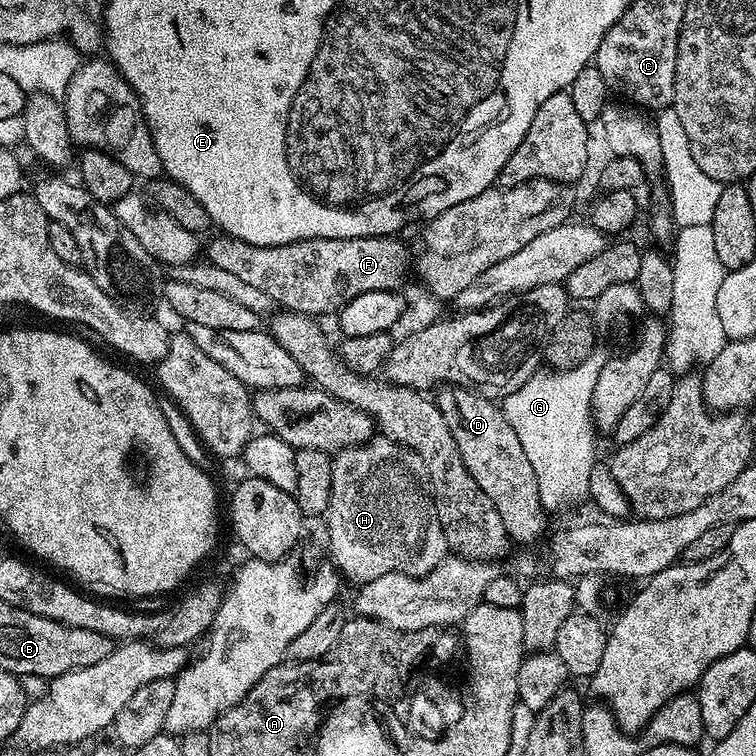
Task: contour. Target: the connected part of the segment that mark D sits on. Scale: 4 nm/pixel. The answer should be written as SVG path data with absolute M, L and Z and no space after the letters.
M444 386L435 393L434 399L438 410L442 410L442 418L446 418L446 426L450 426L450 434L454 434L454 446L458 446L458 454L462 454L462 462L466 462L466 470L470 470L470 478L482 486L486 498L494 502L494 510L502 518L502 526L506 526L506 534L513 545L532 544L544 536L548 528L549 513L542 506L542 498L538 494L538 478L534 478L534 466L530 466L530 458L526 458L526 450L522 450L522 442L518 442L518 434L514 434L514 426L504 416L503 407L495 400L480 396L470 388Z

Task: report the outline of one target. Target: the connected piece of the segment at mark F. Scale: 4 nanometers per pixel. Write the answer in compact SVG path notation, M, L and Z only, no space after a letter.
M216 234L212 241L206 244L207 263L235 274L246 286L255 286L263 290L273 305L290 312L301 312L313 318L321 318L327 312L339 313L358 294L366 294L370 290L396 290L401 286L404 275L410 272L410 252L402 241L390 236L363 236L362 238L310 238L290 242L282 246L254 246L250 242L242 242L233 236Z

